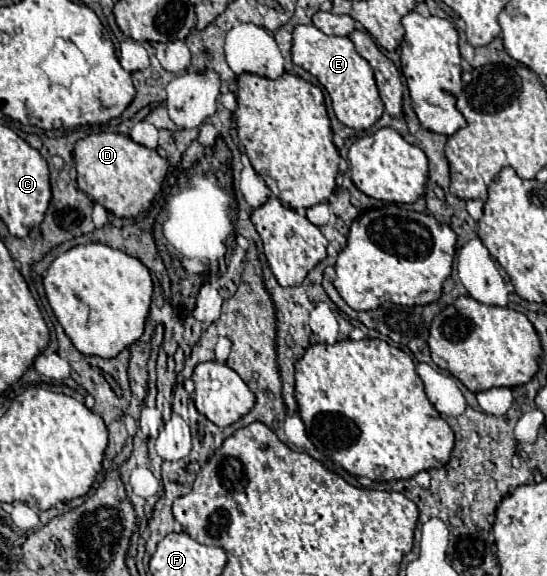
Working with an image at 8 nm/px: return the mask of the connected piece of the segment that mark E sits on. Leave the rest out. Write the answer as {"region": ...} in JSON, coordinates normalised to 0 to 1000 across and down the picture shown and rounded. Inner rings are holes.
{"region":[[[574,42],[541,45],[534,56],[534,104],[552,115],[600,156],[607,170],[607,188],[614,205],[647,226],[673,226],[698,198],[702,181],[691,167],[687,139],[676,111],[651,90],[647,76],[633,63],[600,63],[585,56]]]}

